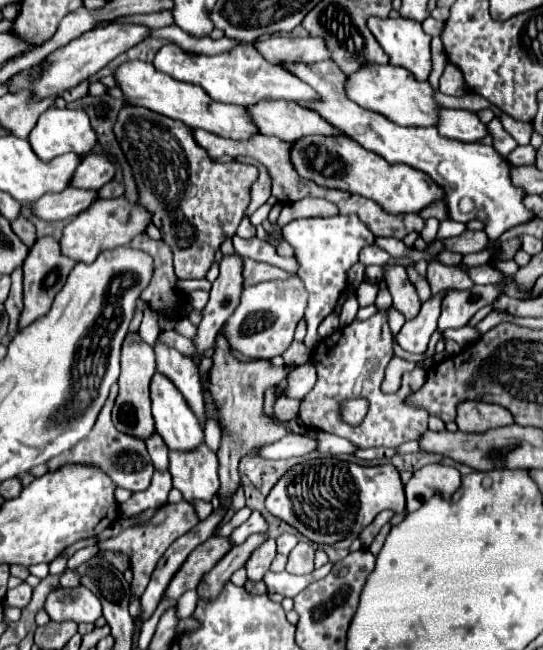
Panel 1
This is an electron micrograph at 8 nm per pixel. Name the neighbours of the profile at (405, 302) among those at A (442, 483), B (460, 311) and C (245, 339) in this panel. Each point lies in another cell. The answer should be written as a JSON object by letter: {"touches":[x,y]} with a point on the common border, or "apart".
{"A":"apart","B":"apart","C":"apart"}

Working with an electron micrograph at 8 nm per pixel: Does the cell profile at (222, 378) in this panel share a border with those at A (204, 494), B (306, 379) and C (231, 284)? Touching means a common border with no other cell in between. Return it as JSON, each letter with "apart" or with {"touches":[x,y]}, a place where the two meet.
{"A":{"touches":[218,474]},"B":{"touches":[289,373]},"C":{"touches":[215,335]}}

